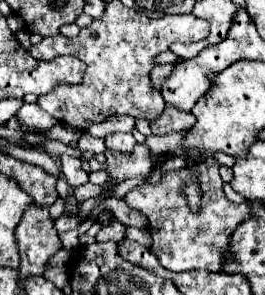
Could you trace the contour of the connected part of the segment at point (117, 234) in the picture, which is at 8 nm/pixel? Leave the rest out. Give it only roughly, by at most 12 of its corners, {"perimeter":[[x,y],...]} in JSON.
{"perimeter":[[113,217],[106,230],[99,232],[97,243],[119,242],[126,226]]}

